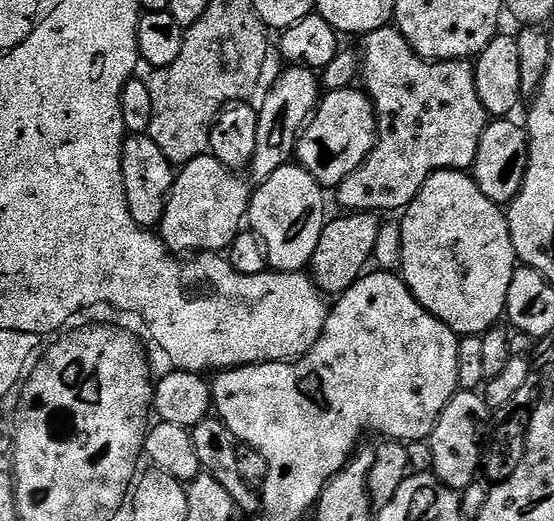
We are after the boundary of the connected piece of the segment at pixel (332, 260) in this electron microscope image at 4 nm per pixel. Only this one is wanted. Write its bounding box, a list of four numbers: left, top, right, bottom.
[308,212,383,296]

